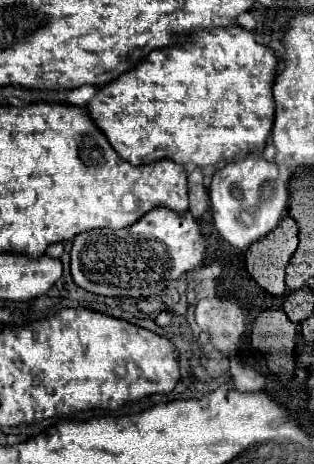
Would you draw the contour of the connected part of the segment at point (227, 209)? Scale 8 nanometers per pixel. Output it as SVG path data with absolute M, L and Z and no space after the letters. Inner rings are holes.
M252 153L252 157L228 163L220 171L216 171L208 193L214 225L218 233L234 247L246 247L262 235L270 233L278 225L288 201L288 189L278 179L276 163L266 161L260 153Z

